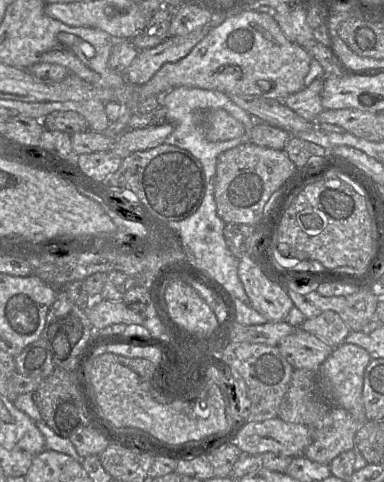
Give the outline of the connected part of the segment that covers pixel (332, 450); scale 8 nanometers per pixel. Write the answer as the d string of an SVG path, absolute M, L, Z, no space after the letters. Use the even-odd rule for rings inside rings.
M294 369L289 388L279 408L278 418L285 422L305 425L309 429L312 443L303 455L311 461L330 465L340 453L355 449L355 433L360 425L348 411L325 398L317 370Z

